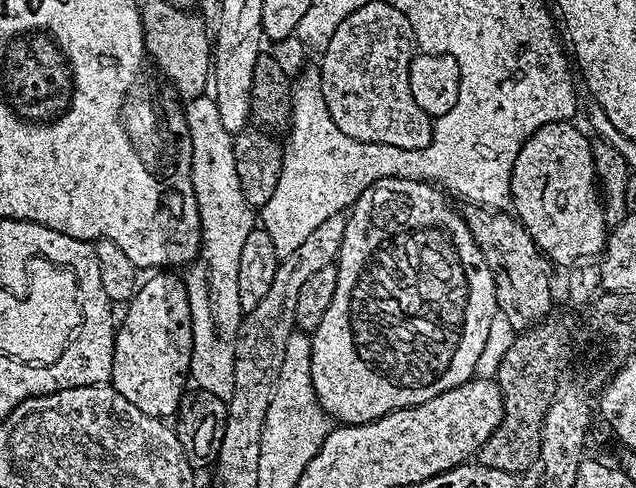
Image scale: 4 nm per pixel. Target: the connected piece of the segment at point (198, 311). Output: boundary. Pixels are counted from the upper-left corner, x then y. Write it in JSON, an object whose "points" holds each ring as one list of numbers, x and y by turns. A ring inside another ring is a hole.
{"points":[[209,95,191,98,184,102,184,110,193,156,190,163,191,188,195,191,201,220,201,249,188,266,189,274,184,274,183,277,187,287,187,299,191,303,193,324,193,350,189,372,196,388,211,391,211,395,219,395,219,399,228,403,233,394,233,348,243,316,239,307,239,254,243,252,243,242,247,240,247,235,251,235,255,228,255,209,247,203,247,199,243,199,243,187,239,187,239,171,235,171,234,134,228,133,223,127,216,100]]}

